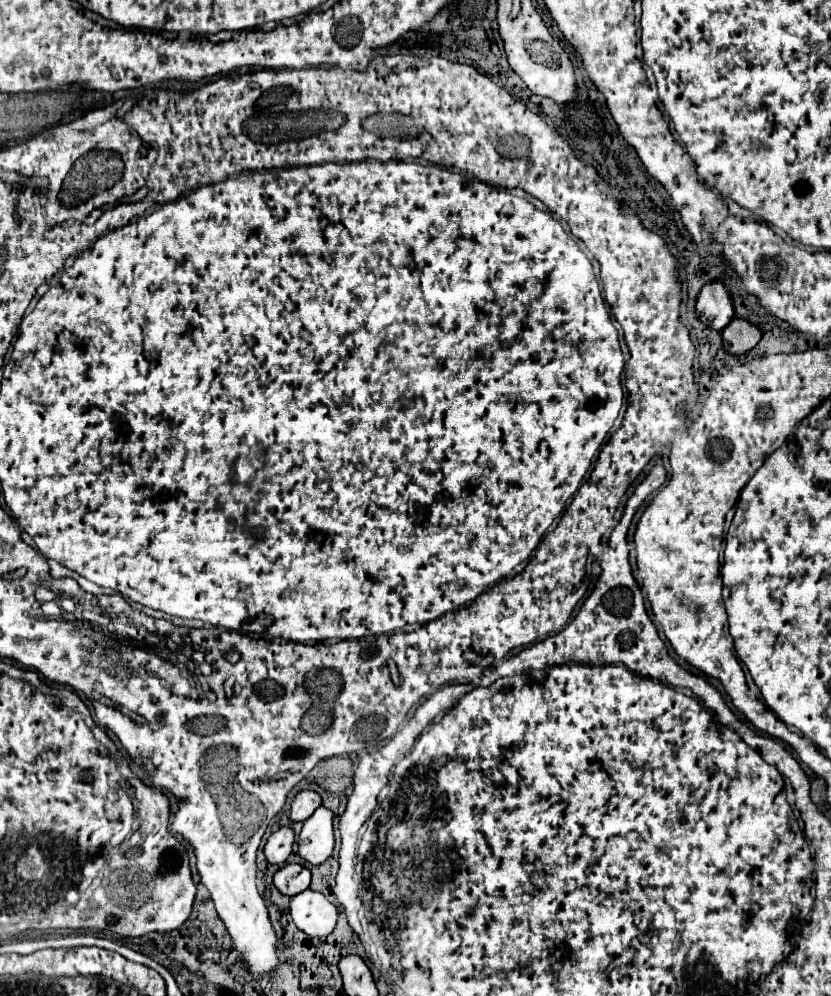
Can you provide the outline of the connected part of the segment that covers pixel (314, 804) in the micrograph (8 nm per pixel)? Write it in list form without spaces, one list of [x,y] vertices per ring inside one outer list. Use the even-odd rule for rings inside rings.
[[[300,791],[292,801],[290,819],[292,821],[306,821],[320,805],[322,805],[322,799],[316,791]]]

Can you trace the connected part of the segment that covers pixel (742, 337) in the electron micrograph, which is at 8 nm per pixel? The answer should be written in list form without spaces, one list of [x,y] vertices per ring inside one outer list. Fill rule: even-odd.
[[[734,317],[728,323],[728,327],[724,327],[724,331],[722,331],[724,351],[728,351],[732,355],[742,355],[742,353],[750,351],[752,347],[756,347],[760,337],[762,337],[762,331],[756,325]]]

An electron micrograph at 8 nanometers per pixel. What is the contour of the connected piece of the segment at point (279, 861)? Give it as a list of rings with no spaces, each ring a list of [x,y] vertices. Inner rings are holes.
[[[280,827],[278,831],[274,831],[264,847],[266,859],[274,865],[284,865],[288,855],[292,853],[292,845],[294,845],[294,831],[290,827]]]

